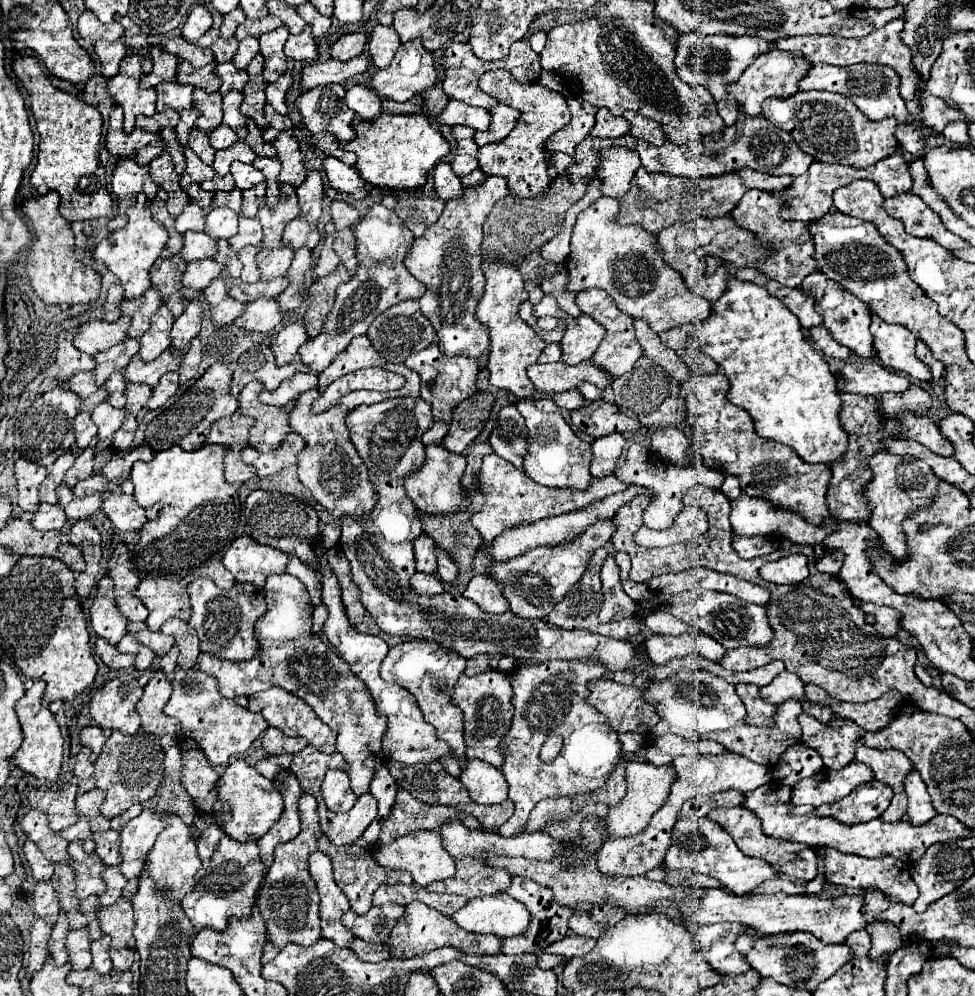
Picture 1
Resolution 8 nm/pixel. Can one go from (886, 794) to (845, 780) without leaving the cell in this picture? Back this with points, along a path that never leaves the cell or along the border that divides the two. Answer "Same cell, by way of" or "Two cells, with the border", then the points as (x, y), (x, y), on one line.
Two cells, with the border (816, 807), (842, 800), (842, 798), (848, 796), (850, 792), (859, 788), (862, 784), (874, 779)

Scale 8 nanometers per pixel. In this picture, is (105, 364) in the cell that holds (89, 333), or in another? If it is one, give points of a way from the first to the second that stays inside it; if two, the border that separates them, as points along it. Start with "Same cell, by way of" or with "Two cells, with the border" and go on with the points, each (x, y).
Two cells, with the border (94, 356), (98, 352), (105, 352), (106, 350), (109, 350), (111, 347), (114, 347), (116, 344), (123, 342), (127, 337)

